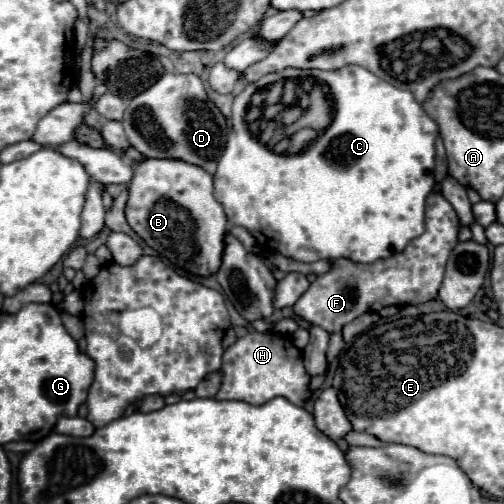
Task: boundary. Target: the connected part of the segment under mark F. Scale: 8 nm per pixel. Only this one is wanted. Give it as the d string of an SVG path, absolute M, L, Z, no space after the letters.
M432 192L426 198L424 232L414 238L402 252L392 258L378 260L374 264L356 264L348 258L332 262L332 268L318 276L310 288L294 304L294 312L314 326L324 328L330 334L342 330L344 324L366 312L378 312L384 306L406 306L434 300L442 282L446 260L458 242L458 218L454 208L442 194Z

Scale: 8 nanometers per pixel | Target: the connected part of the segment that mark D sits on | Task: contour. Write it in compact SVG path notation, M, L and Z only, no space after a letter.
M162 74L156 84L152 84L148 90L144 90L140 96L134 96L124 112L122 126L126 130L126 138L130 140L132 148L136 148L146 158L180 158L184 162L196 164L204 168L206 172L214 174L218 158L224 152L228 126L222 112L216 108L216 104L206 96L204 84L194 74Z

